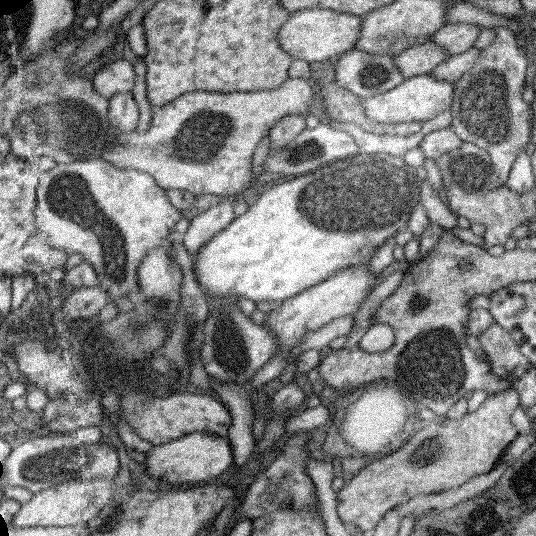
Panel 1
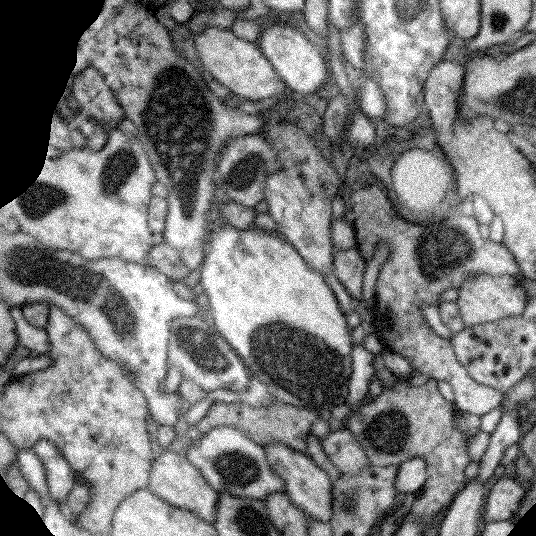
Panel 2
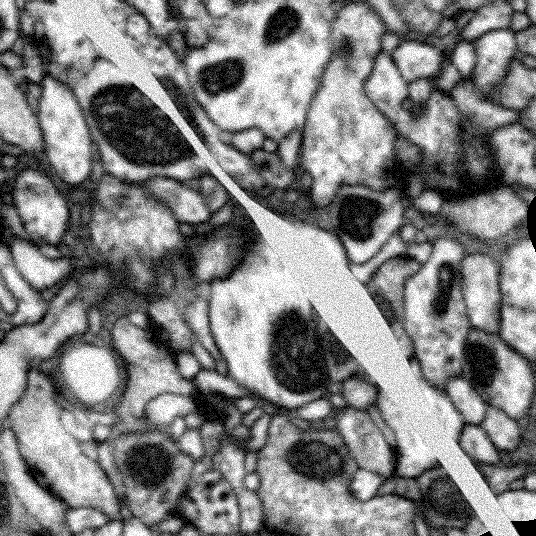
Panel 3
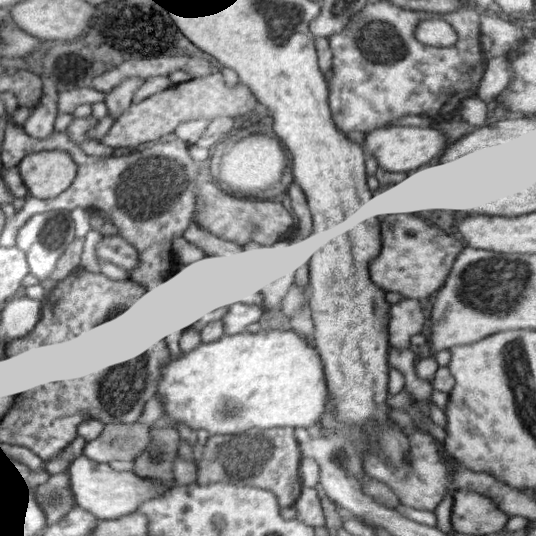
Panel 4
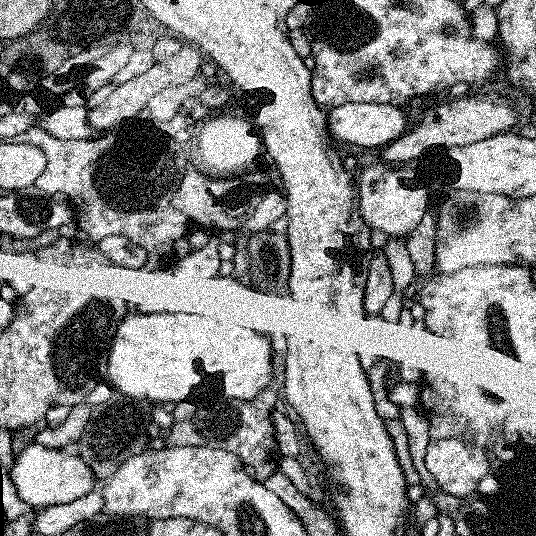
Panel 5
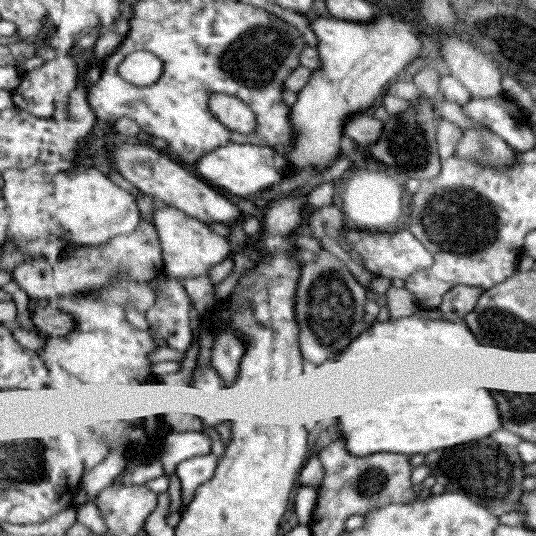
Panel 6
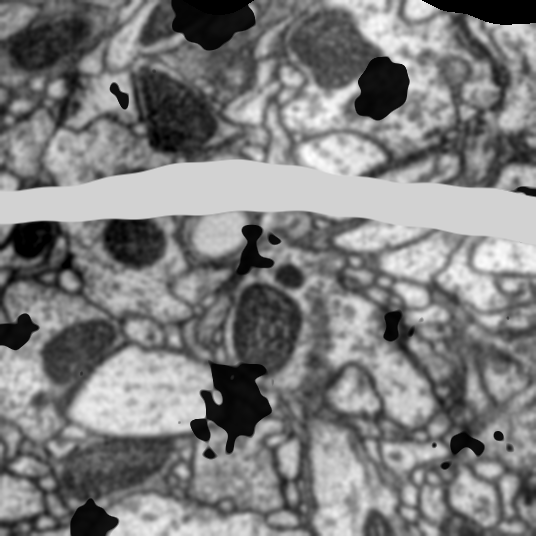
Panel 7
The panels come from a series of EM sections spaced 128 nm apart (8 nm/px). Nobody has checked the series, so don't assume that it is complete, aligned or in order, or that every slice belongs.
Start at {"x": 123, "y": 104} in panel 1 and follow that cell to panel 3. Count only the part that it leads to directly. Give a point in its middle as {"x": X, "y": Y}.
{"x": 413, "y": 59}

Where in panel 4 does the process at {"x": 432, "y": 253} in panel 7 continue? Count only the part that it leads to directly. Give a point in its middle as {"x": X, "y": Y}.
{"x": 417, "y": 253}

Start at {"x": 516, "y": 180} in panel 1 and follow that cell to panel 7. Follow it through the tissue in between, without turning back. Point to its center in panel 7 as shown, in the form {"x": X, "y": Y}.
{"x": 59, "y": 448}

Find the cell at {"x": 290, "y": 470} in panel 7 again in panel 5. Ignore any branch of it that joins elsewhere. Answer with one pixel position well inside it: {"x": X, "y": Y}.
{"x": 289, "y": 466}

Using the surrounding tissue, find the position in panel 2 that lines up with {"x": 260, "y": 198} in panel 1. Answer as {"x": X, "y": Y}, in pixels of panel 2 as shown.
{"x": 208, "y": 303}

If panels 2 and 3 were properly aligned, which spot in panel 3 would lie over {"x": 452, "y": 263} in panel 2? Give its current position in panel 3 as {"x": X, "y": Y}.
{"x": 140, "y": 434}

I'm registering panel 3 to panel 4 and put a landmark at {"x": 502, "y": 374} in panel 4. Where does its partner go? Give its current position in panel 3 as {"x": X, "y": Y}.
{"x": 234, "y": 82}

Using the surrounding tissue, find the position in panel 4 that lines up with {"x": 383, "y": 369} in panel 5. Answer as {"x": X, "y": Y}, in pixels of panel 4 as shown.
{"x": 418, "y": 394}

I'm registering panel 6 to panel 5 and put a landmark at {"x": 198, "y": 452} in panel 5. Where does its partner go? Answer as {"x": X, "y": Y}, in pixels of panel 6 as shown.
{"x": 395, "y": 507}

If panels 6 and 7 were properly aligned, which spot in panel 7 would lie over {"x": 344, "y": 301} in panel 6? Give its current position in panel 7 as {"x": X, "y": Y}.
{"x": 249, "y": 323}

